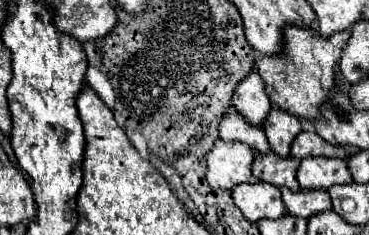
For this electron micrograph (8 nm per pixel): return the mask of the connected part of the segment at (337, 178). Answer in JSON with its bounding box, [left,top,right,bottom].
[297,158,351,190]

